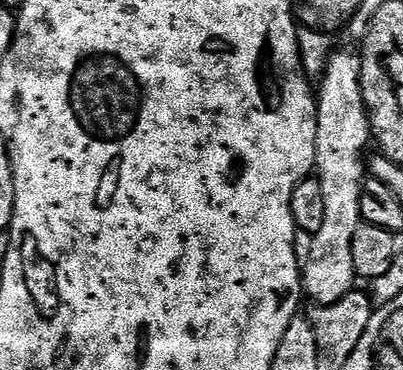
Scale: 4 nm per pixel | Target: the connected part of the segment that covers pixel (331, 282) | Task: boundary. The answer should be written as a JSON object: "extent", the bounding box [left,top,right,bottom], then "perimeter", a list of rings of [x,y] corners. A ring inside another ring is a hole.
{"extent":[302,52,370,306],"perimeter":[[[333,52],[328,58],[322,76],[319,78],[320,89],[315,94],[316,102],[316,163],[315,176],[320,182],[324,214],[322,227],[311,234],[312,246],[308,249],[308,258],[302,261],[302,289],[305,294],[313,297],[317,306],[333,304],[353,291],[358,278],[354,271],[350,255],[350,239],[354,239],[354,231],[362,224],[360,216],[360,188],[366,180],[366,157],[364,148],[370,145],[370,114],[364,105],[364,96],[360,90],[360,58],[355,52]]]}

